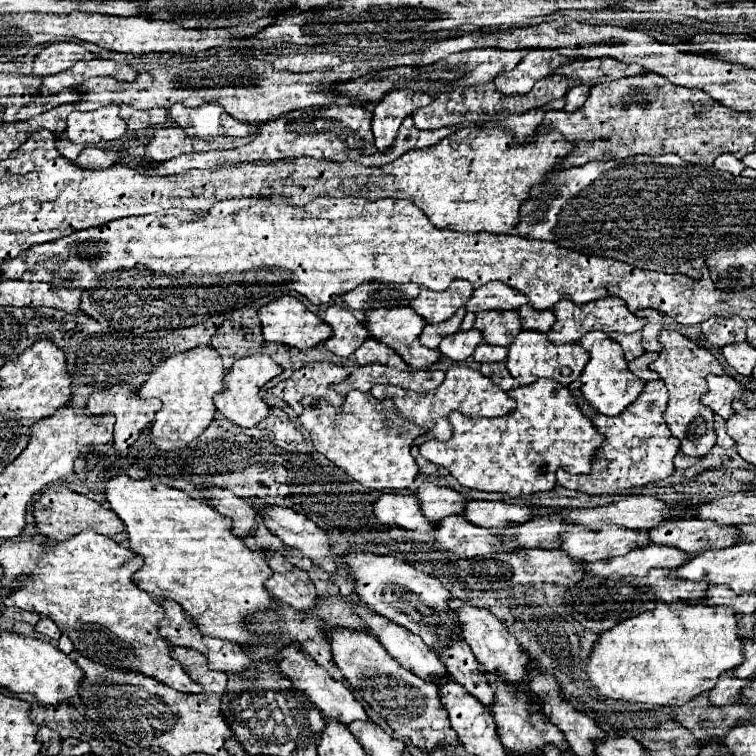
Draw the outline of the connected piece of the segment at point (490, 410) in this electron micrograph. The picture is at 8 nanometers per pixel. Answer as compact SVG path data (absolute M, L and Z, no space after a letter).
M453 366L451 370L447 370L447 376L445 376L445 382L435 390L435 394L425 394L425 396L419 396L411 390L403 390L403 388L397 388L397 386L375 386L371 390L375 396L395 396L393 402L395 402L395 408L397 412L423 426L423 428L429 428L429 434L421 436L415 444L421 444L429 438L435 438L435 440L441 440L441 442L447 442L453 434L453 428L449 424L449 414L453 410L459 410L463 412L465 416L471 416L471 418L481 418L481 416L505 416L509 412L515 410L515 400L505 392L501 390L497 384L493 384L489 378L485 378L479 370L473 370L473 368L467 368L467 366Z

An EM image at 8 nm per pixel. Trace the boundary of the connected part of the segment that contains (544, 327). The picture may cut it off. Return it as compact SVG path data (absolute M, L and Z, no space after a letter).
M521 306L517 310L519 318L521 318L521 326L523 330L533 330L533 332L549 332L553 322L555 322L555 314L553 310L535 310L531 306Z

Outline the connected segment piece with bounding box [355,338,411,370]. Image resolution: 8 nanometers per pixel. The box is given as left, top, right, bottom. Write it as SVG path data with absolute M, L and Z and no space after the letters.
M369 338L357 352L355 352L355 362L359 366L367 366L367 364L385 364L385 366L393 366L397 370L411 370L409 366L405 366L405 362L385 344Z

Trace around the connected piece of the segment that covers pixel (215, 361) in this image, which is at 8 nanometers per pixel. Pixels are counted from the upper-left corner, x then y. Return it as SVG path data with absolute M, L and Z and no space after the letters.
M197 346L193 350L167 358L139 388L141 398L159 398L163 408L157 412L157 420L151 426L153 444L161 450L177 450L195 440L215 418L213 396L225 388L227 370L221 356L211 346Z

